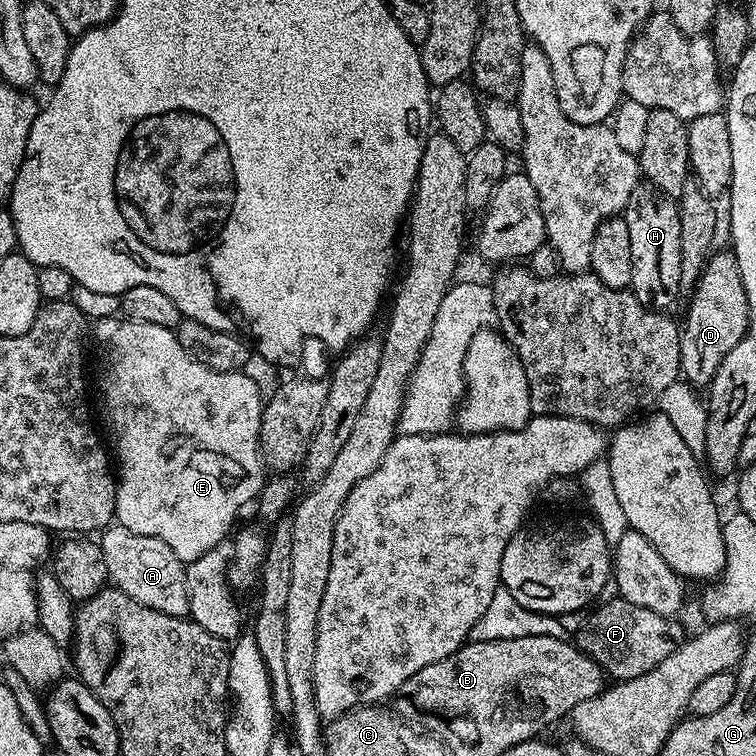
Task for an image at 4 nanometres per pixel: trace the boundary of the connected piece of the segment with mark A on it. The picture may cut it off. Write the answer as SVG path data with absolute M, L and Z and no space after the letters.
M116 522L103 529L98 543L102 550L102 558L106 562L108 579L115 587L122 589L130 598L134 598L134 602L150 606L150 610L158 610L171 616L188 616L185 565L174 554L174 550L166 546L166 542L134 534Z

